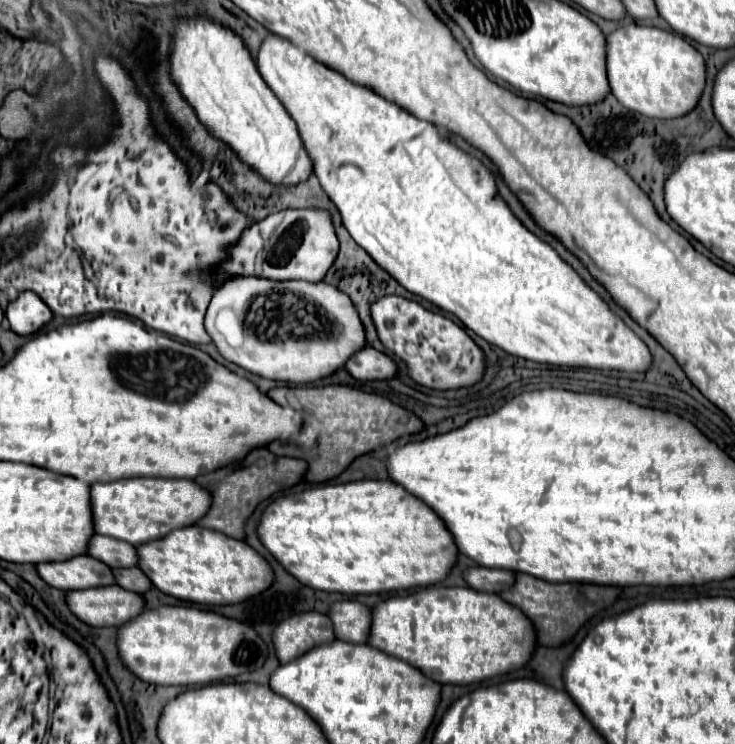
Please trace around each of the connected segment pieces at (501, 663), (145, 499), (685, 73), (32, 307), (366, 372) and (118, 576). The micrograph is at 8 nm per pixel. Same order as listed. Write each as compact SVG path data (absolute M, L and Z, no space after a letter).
M432 585L404 597L390 597L386 601L380 601L372 609L368 643L396 659L406 661L436 683L472 685L522 667L530 659L536 639L534 627L528 617L524 617L522 625L522 611L502 601L498 595L474 591L470 587Z
M134 477L90 485L92 523L98 535L108 535L130 545L160 539L166 533L194 525L210 507L210 493L190 479Z
M624 21L606 35L606 77L610 91L620 105L644 117L670 119L690 111L700 99L704 73L702 55L676 33Z
M22 291L14 301L8 303L6 319L10 321L14 333L32 335L52 319L52 311L38 295L32 291Z
M364 347L364 349L356 351L346 361L344 369L358 381L388 379L388 377L394 377L394 373L396 373L394 361L388 355L384 355L372 347Z
M130 567L130 569L112 569L112 575L116 579L116 583L126 589L126 591L134 591L134 593L144 593L150 589L150 581L146 579L146 575L138 569L138 567Z

